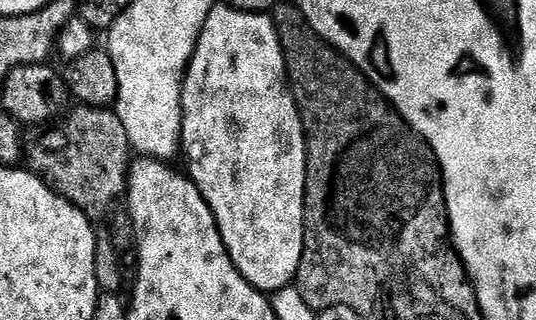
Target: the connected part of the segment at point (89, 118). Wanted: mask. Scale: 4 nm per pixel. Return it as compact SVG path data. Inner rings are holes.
M81 104L75 105L57 125L55 130L42 132L47 134L40 135L31 146L29 143L25 161L30 161L28 166L33 173L62 198L80 208L87 218L102 218L110 206L123 201L126 192L132 165L128 132L124 132L124 124L120 124L113 109Z

